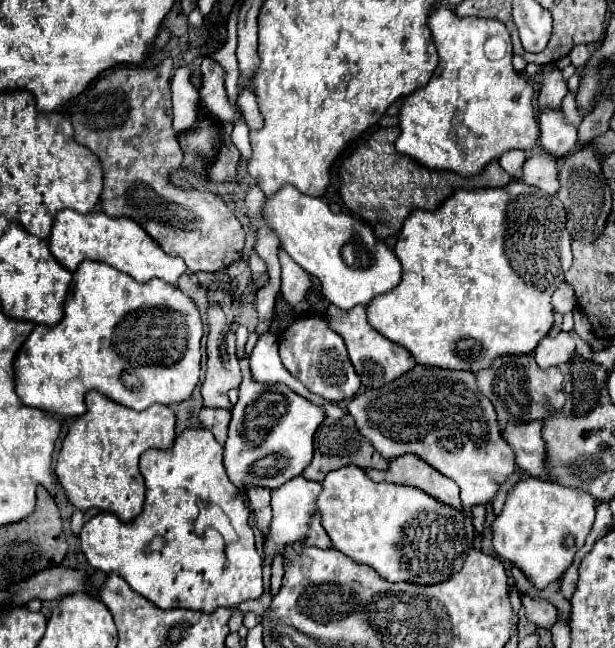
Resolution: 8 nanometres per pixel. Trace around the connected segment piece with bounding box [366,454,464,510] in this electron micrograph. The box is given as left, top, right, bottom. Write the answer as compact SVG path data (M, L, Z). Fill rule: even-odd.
M402 454L398 458L388 460L386 470L366 470L366 474L374 482L392 482L392 484L406 484L424 490L426 494L450 504L454 508L462 508L460 504L460 490L458 484L442 474L438 474L430 464L426 464L416 454Z

